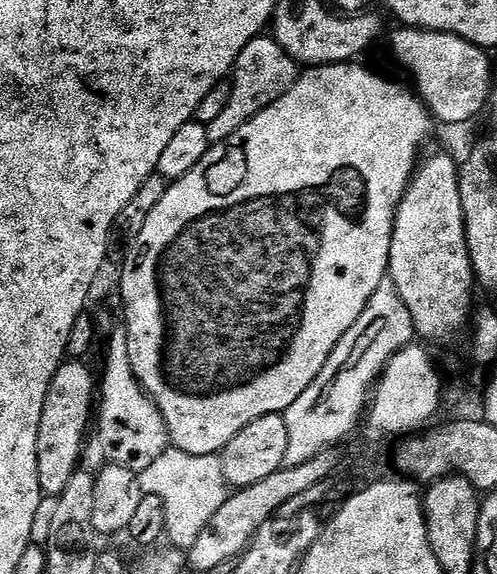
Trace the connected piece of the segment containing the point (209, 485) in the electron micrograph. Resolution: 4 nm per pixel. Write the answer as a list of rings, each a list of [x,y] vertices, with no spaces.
[[[169,447],[155,463],[148,469],[144,469],[138,475],[140,491],[144,495],[160,497],[163,507],[166,509],[167,542],[177,550],[187,551],[198,541],[198,534],[202,533],[211,517],[218,513],[230,494],[228,482],[225,481],[225,473],[222,471],[222,463],[219,455],[190,454],[184,450]]]

